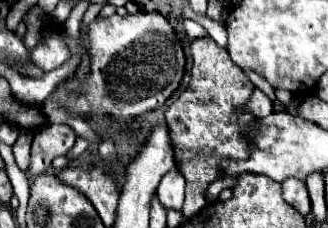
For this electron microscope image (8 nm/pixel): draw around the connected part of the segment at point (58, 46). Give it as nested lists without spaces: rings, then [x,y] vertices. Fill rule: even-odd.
[[[56,36],[52,38],[44,38],[36,44],[36,48],[32,50],[32,62],[42,68],[44,72],[50,72],[58,66],[62,66],[68,60],[68,50],[66,44]]]

